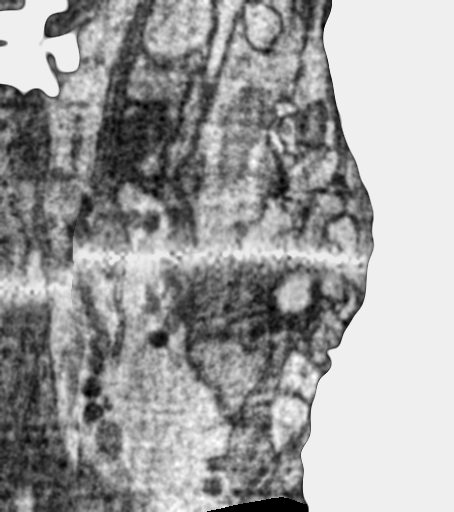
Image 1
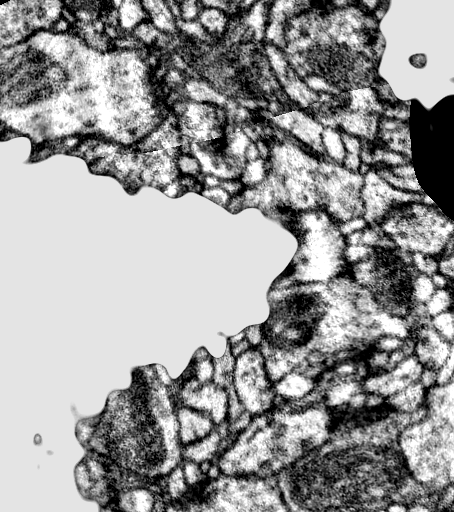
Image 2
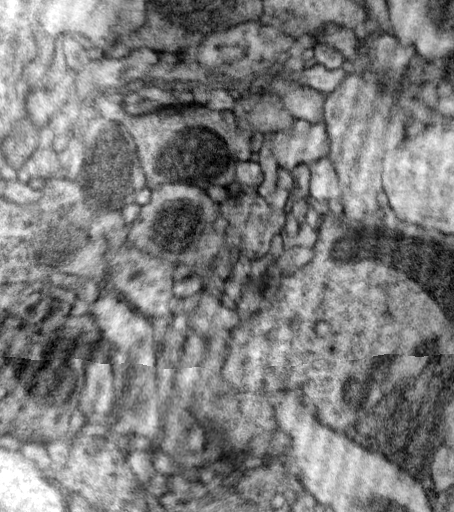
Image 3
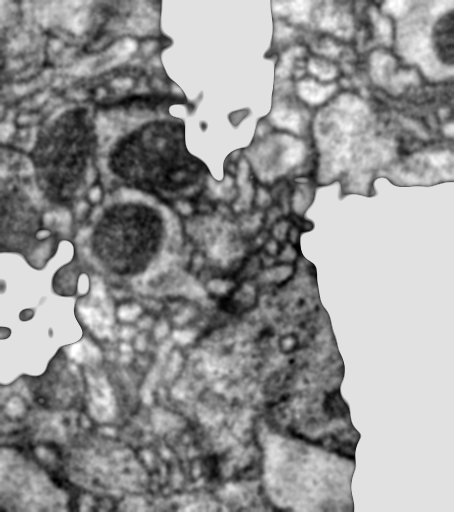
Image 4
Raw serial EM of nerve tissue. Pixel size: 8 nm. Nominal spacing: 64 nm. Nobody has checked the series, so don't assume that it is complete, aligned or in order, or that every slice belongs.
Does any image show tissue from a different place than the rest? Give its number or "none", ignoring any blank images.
1

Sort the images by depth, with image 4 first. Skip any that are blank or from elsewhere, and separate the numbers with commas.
4, 3, 2

